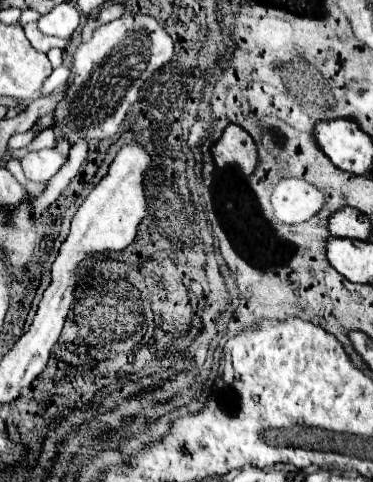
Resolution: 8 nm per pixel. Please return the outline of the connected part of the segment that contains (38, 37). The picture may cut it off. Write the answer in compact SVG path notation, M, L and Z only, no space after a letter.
M35 22L25 24L25 36L29 38L31 46L37 48L39 52L47 52L49 48L61 48L67 50L67 46L71 44L71 40L63 40L63 38L53 38L53 36L45 36Z

